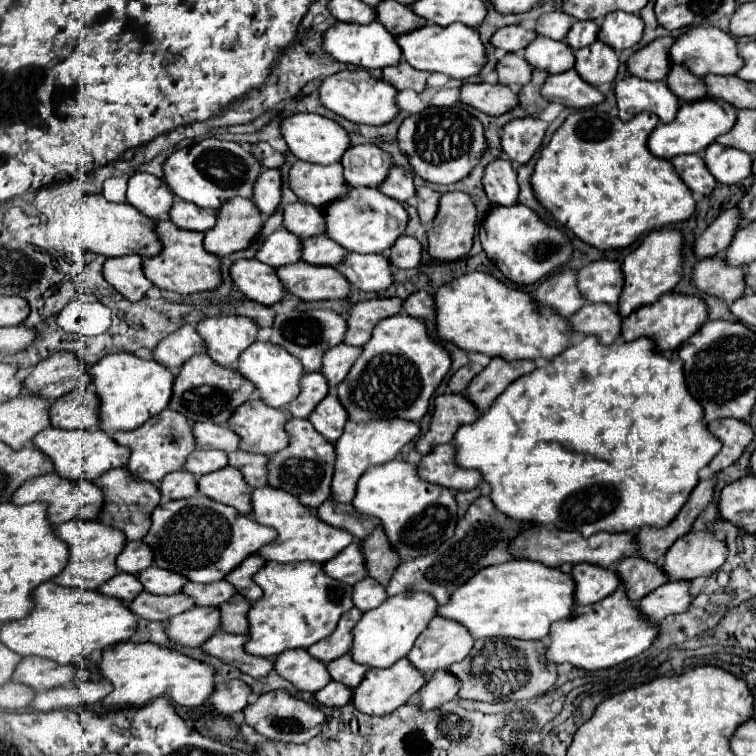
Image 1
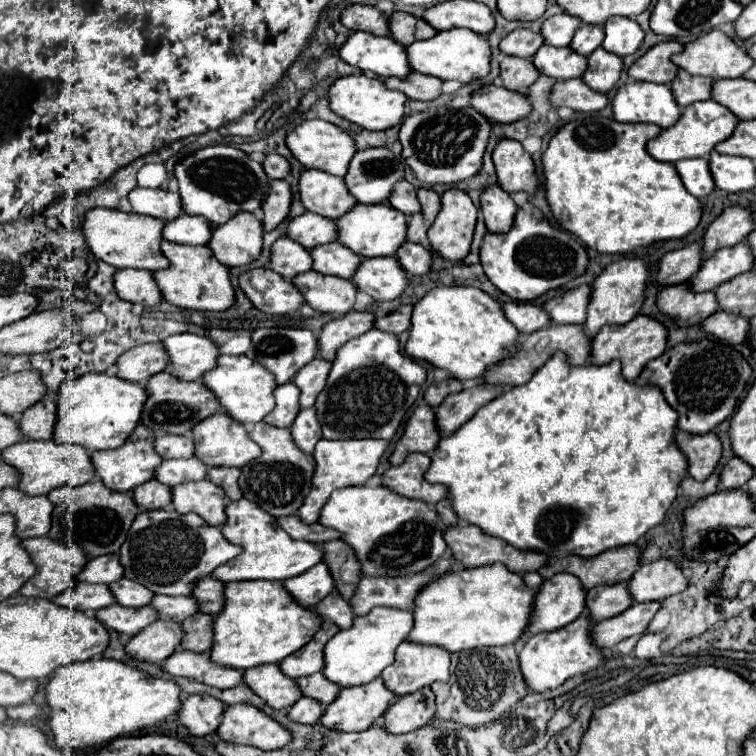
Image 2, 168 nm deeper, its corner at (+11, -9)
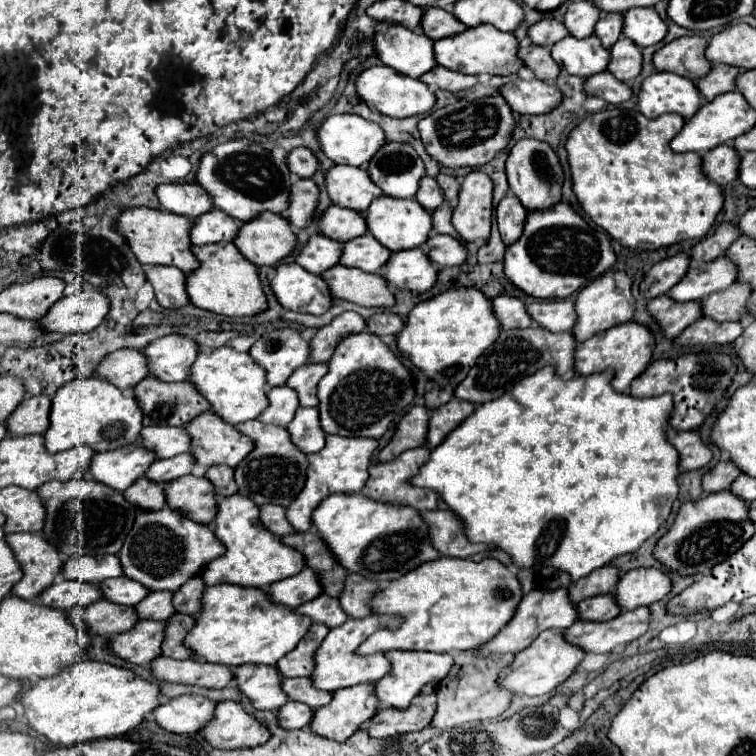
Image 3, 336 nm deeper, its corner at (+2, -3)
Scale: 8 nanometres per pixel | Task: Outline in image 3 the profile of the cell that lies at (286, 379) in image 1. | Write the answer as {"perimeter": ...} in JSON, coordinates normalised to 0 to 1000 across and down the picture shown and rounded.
{"perimeter":[[[302,458],[283,460],[280,466],[262,466],[259,479],[251,487],[249,505],[278,532],[280,545],[294,556],[312,563],[325,556],[336,556],[354,537],[352,529],[352,492],[333,479],[328,466],[312,466]]]}

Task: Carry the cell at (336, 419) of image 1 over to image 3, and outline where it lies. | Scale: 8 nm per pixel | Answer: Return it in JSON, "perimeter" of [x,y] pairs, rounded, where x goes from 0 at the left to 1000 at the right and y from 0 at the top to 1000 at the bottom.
{"perimeter":[[[394,540],[389,556],[378,563],[384,582],[402,598],[415,601],[426,595],[431,574],[423,566],[423,553],[418,540]]]}

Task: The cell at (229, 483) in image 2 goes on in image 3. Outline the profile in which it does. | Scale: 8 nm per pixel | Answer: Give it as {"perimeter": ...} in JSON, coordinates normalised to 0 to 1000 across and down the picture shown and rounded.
{"perimeter":[[[278,616],[272,624],[272,632],[283,640],[283,648],[291,659],[307,656],[315,651],[310,638],[310,622],[304,616]]]}

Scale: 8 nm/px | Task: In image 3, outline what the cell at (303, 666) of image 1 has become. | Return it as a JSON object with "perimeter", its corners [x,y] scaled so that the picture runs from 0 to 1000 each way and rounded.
{"perimeter":[[[323,878],[307,884],[315,913],[331,923],[339,939],[368,939],[381,929],[381,921],[370,910],[370,892],[362,881]]]}

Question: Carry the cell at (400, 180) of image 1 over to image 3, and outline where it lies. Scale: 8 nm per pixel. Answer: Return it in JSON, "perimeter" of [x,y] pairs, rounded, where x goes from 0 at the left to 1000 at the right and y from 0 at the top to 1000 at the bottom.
{"perimeter":[[[561,233],[556,238],[556,251],[550,257],[550,265],[566,278],[566,280],[574,280],[585,267],[587,267],[587,254],[582,251],[579,241],[569,233]]]}

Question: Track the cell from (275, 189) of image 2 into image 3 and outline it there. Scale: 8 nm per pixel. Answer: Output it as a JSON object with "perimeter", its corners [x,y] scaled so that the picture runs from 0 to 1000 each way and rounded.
{"perimeter":[[[394,238],[384,251],[384,272],[378,288],[392,304],[402,304],[413,291],[423,265],[423,251],[415,238]]]}

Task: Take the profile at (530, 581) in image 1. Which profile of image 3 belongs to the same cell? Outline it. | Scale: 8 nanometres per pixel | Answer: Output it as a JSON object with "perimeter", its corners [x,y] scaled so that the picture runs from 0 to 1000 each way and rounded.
{"perimeter":[[[577,738],[574,743],[563,743],[563,749],[553,749],[553,754],[542,754],[532,765],[513,772],[513,778],[500,780],[489,804],[495,812],[511,815],[532,815],[532,825],[524,833],[503,831],[492,841],[487,841],[471,860],[476,868],[513,862],[513,860],[561,860],[561,862],[601,862],[601,860],[624,860],[646,849],[653,839],[659,839],[672,820],[680,815],[680,807],[688,796],[688,770],[672,749],[661,746],[653,738],[640,738],[627,743],[622,738]]]}

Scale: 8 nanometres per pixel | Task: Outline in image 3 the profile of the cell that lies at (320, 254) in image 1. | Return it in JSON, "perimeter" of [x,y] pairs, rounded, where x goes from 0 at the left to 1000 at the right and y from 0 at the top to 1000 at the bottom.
{"perimeter":[[[481,310],[455,323],[455,336],[450,347],[481,360],[503,360],[516,339],[519,333],[511,331],[511,325],[505,325],[492,310]]]}

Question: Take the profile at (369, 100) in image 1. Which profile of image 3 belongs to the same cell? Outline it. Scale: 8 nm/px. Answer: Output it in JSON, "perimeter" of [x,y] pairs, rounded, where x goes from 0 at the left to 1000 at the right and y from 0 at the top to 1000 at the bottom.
{"perimeter":[[[492,87],[492,90],[481,93],[471,106],[471,119],[474,119],[474,127],[487,140],[500,143],[505,151],[519,153],[519,156],[540,156],[540,153],[566,151],[577,138],[574,122],[558,106],[553,106],[553,103],[548,106],[542,101],[526,98],[516,87]]]}

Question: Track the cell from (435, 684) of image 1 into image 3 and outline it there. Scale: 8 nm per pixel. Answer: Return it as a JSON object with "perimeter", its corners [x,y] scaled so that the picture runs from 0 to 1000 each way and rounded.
{"perimeter":[[[553,918],[553,923],[548,923],[545,934],[540,934],[537,939],[526,939],[526,937],[500,939],[489,952],[487,971],[492,976],[508,979],[508,976],[550,968],[569,958],[574,942],[577,942],[577,921]]]}

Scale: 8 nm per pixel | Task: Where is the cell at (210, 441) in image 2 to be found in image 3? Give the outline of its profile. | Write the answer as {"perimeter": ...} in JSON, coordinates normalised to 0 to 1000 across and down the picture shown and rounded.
{"perimeter":[[[267,545],[257,558],[249,558],[246,571],[254,579],[251,595],[257,598],[257,608],[267,616],[291,611],[310,619],[333,595],[333,582],[283,545]]]}

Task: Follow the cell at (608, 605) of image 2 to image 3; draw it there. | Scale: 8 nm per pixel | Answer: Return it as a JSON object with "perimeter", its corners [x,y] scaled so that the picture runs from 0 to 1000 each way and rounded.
{"perimeter":[[[786,788],[762,799],[762,810],[765,820],[772,823],[802,823],[815,817],[820,812],[820,804],[812,796],[812,788]]]}

